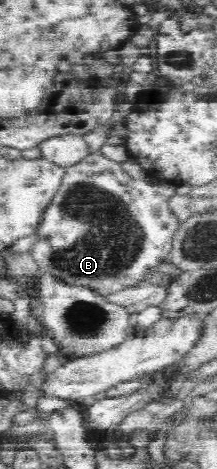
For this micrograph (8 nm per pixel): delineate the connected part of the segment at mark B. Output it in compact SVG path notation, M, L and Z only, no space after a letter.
M101 150L90 153L82 162L76 163L66 167L65 177L63 177L62 185L57 190L51 203L46 207L42 215L42 221L38 225L38 241L31 247L31 252L35 261L39 265L39 271L48 271L55 277L62 279L69 285L84 287L95 293L117 294L125 290L130 290L132 287L137 287L147 284L147 277L149 275L157 275L159 272L159 265L161 263L169 263L171 251L174 250L174 237L179 230L182 229L183 221L175 215L173 207L170 206L171 198L177 193L175 187L160 182L160 184L153 184L146 181L146 179L133 178L127 174L122 162L116 162L103 155Z

